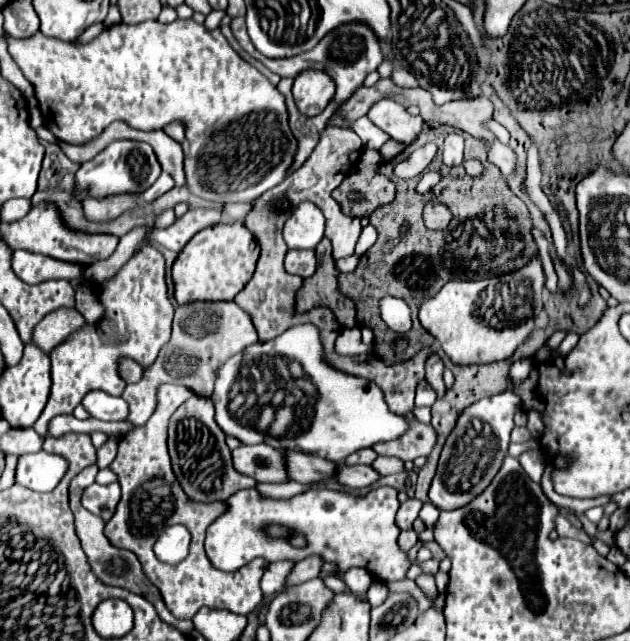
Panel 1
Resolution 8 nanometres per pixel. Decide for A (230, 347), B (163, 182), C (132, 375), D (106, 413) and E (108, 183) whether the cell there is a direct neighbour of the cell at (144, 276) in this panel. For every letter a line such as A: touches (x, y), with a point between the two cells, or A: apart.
A: touches (166, 343)
B: apart
C: touches (120, 364)
D: touches (99, 390)
E: apart

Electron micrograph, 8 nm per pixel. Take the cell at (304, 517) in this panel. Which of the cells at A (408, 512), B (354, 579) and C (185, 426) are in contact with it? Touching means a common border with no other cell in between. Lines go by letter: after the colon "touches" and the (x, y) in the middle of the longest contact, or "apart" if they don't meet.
A: touches (395, 520)
B: touches (357, 566)
C: touches (239, 490)

